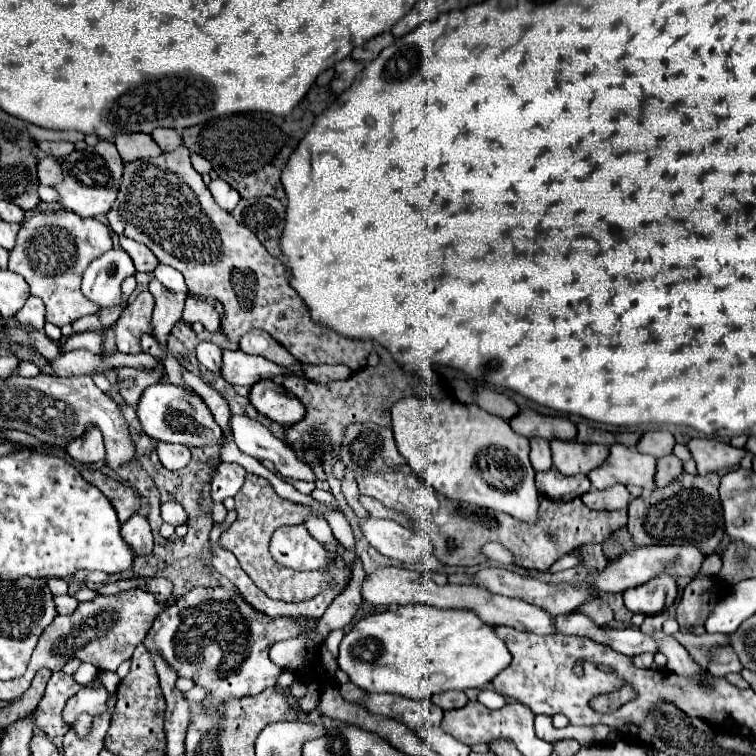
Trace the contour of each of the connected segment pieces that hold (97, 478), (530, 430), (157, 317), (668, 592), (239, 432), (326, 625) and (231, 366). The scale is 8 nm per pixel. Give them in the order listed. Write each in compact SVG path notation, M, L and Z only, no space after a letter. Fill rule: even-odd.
M82 469L80 475L88 483L96 485L110 499L110 503L114 505L114 509L118 513L120 523L124 523L128 517L132 517L132 513L136 513L140 509L140 495L132 487L104 475L102 471L94 471L94 469Z
M522 409L512 417L510 427L524 437L542 437L542 439L564 439L572 441L576 437L576 425L568 417L560 415L540 415L532 409Z
M152 279L148 289L156 301L154 315L152 315L152 337L160 343L162 349L166 349L172 327L182 319L186 293L172 293L164 289L164 285L158 279Z
M660 573L660 577L654 577L652 581L648 581L648 585L638 585L636 589L624 591L624 605L632 613L656 615L668 609L674 603L676 595L678 595L676 577Z
M232 415L230 425L234 431L234 441L238 449L256 459L270 459L276 471L290 479L318 481L310 465L304 465L296 453L278 437L274 437L262 423L244 415Z
M356 555L354 561L354 571L352 571L352 581L348 585L346 591L342 591L326 609L324 617L320 617L318 625L316 625L316 635L320 639L326 639L330 635L330 631L334 629L344 629L346 625L350 625L358 605L362 603L362 595L360 595L360 581L364 577L364 569L359 557Z
M242 349L224 351L220 375L232 385L254 385L274 375L286 375L288 371L264 357L246 355Z

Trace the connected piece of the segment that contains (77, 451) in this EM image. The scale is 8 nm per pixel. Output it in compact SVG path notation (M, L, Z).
M88 429L84 437L78 437L76 441L66 445L66 453L82 463L96 463L104 459L104 441L102 441L100 429Z

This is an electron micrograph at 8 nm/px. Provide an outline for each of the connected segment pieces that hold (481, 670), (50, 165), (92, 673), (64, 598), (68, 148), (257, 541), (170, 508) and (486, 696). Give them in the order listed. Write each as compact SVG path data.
M424 603L398 607L396 611L382 611L358 621L340 643L338 665L348 673L350 681L368 693L396 693L410 699L428 699L434 693L450 689L466 691L470 687L484 687L512 661L510 651L498 637L494 627L484 625L470 609L436 609Z
M44 157L38 161L38 179L44 183L44 185L56 185L60 181L62 173L60 173L60 163L52 157Z
M82 663L72 677L74 677L76 683L80 683L82 687L86 687L86 685L90 685L98 677L98 669L94 665L90 665L90 663Z
M60 595L60 597L56 597L56 609L58 609L60 615L72 613L72 611L76 611L76 607L78 607L78 599L74 599L74 597L70 597L70 595Z
M40 141L38 147L44 153L54 155L54 157L64 157L64 155L74 151L74 143L70 143L70 141Z
M248 473L242 489L236 493L236 509L238 509L238 519L230 525L228 531L222 533L220 543L236 555L240 561L242 569L250 575L250 579L272 599L282 599L282 601L304 601L314 597L322 587L324 587L324 575L322 573L310 573L310 571L292 571L276 565L270 559L268 553L268 541L272 531L276 529L276 523L302 523L308 515L316 513L312 507L306 505L296 505L292 501L286 501L276 495L272 485L258 477Z
M166 501L162 503L162 519L170 525L182 525L182 523L190 523L190 515L182 509L182 505L178 501Z
M482 689L478 695L478 701L488 709L502 709L508 703L508 699L504 695L498 695L498 691L494 689Z

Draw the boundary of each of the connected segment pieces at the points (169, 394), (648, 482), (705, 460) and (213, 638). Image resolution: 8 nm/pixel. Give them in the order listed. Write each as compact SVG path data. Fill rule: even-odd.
M168 381L150 385L142 393L136 413L144 433L156 441L182 443L186 447L206 447L206 445L222 443L222 437L224 437L222 427L214 421L214 415L208 409L206 401L198 393L184 389L180 385L172 385Z
M614 443L610 447L608 461L604 461L600 469L588 473L588 479L596 489L606 489L616 483L652 489L654 471L656 471L656 457L638 453L634 447L626 447L622 443Z
M690 439L688 449L692 453L692 459L696 461L698 473L706 475L710 471L734 467L744 457L744 449L736 449L728 443L714 441L714 439Z
M200 587L166 605L148 631L144 645L150 651L156 647L180 677L190 677L196 685L210 689L212 701L206 705L220 705L228 699L252 697L274 687L280 671L268 657L270 647L276 641L300 635L306 627L306 619L268 617L256 611L234 589Z

